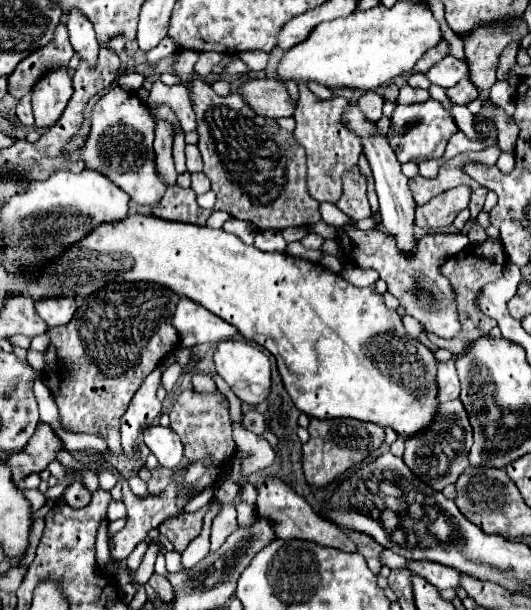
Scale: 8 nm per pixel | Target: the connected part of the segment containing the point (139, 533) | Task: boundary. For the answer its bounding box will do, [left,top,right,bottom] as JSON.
[109,468,177,562]

